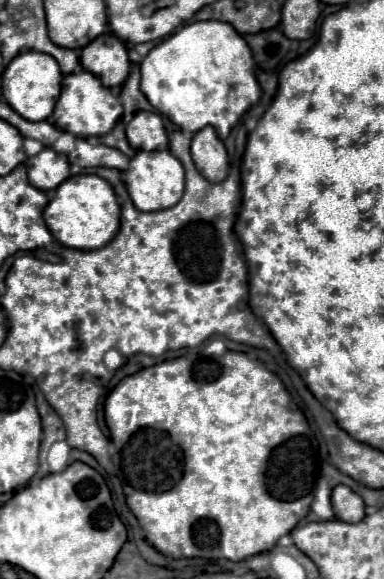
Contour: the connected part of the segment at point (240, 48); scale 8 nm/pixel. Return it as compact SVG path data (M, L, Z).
M195 21L177 29L173 35L155 45L147 57L141 61L141 91L147 95L149 103L165 117L169 117L183 131L199 131L207 125L215 127L217 135L225 139L237 121L259 103L261 87L253 73L253 53L247 41L223 21Z

